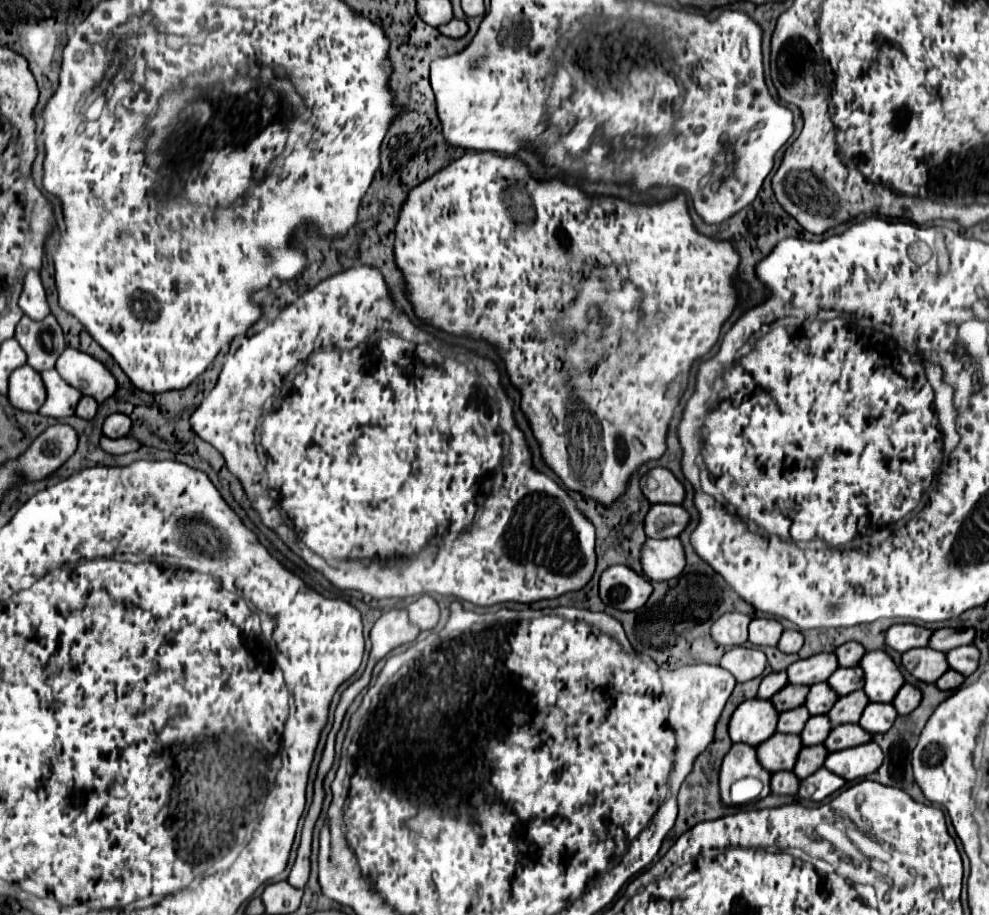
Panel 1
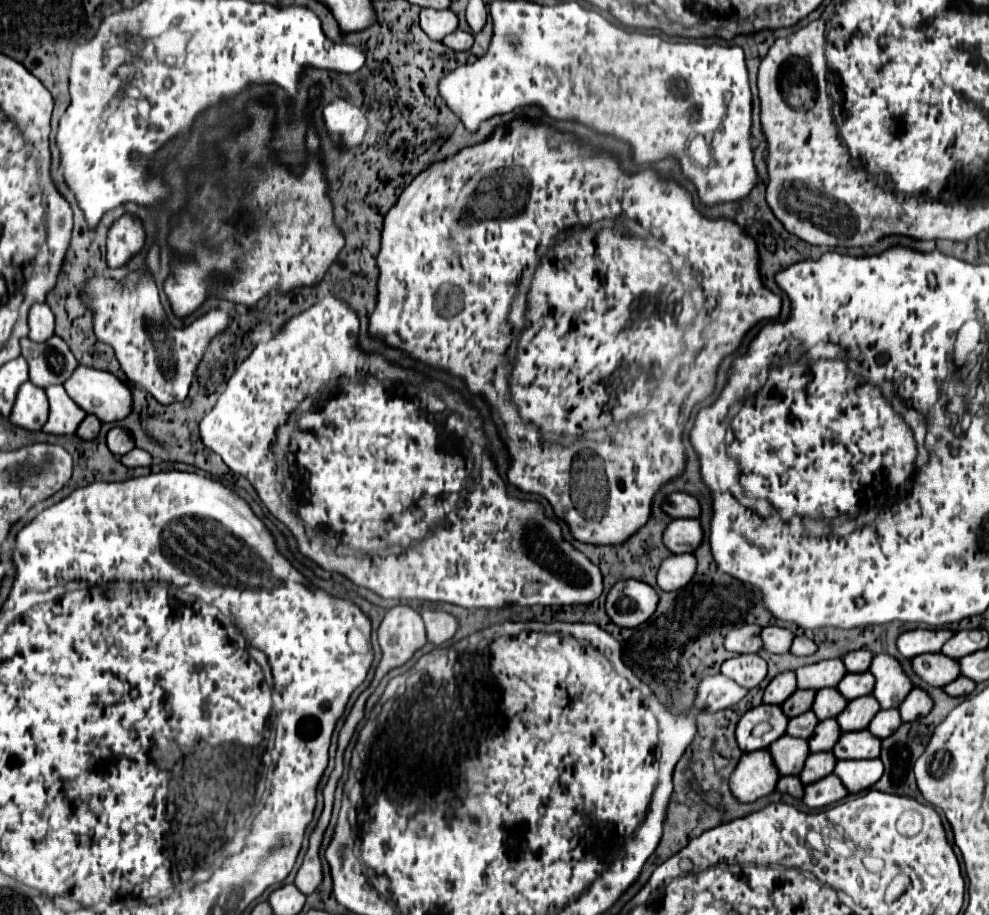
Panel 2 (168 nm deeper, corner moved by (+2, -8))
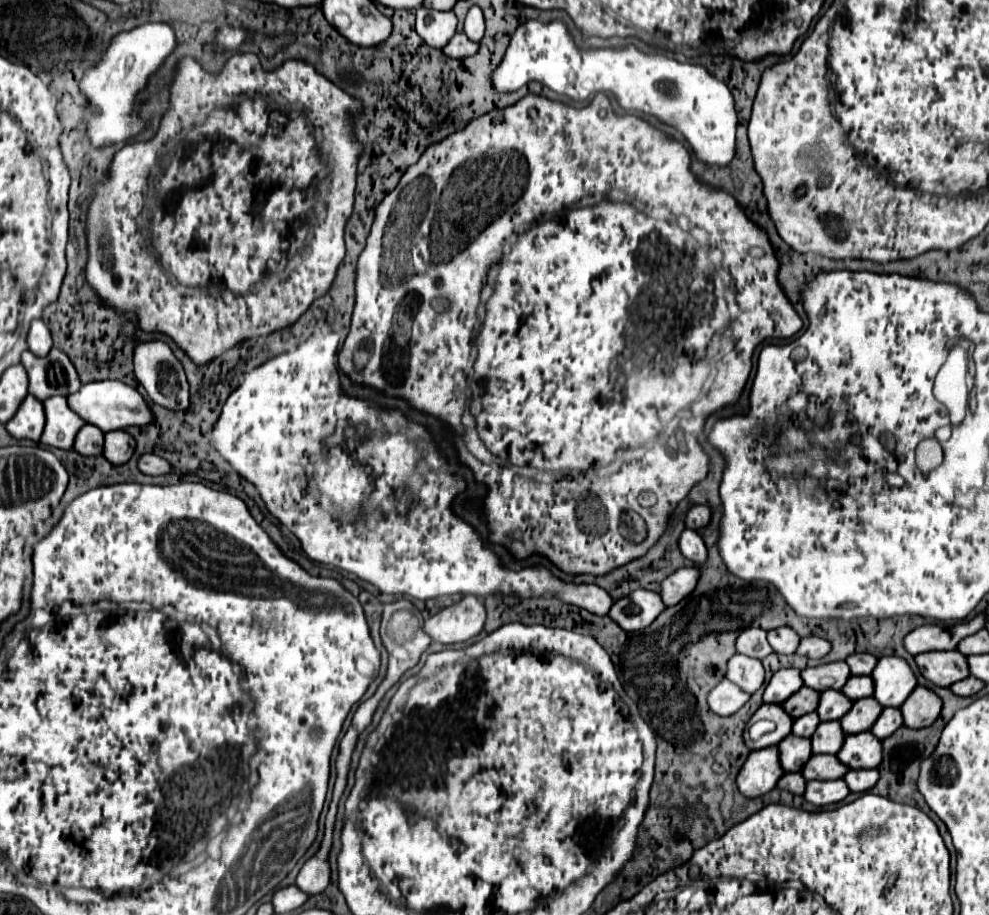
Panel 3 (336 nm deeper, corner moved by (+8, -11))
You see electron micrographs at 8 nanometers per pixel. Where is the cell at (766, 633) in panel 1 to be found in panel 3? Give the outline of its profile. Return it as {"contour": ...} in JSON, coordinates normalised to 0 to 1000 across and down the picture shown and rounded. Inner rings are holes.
{"contour":[[[788,685],[782,690],[776,690],[776,698],[784,714],[794,714],[794,716],[804,714],[806,703],[810,701],[810,696],[800,685]]]}

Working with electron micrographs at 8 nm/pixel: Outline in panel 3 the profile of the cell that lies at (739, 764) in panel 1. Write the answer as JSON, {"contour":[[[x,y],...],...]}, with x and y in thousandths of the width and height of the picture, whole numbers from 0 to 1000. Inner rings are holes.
{"contour":[[[786,816],[759,821],[745,847],[745,860],[749,869],[753,869],[755,873],[769,871],[786,858],[786,851],[790,847],[792,847],[792,840],[788,836]]]}

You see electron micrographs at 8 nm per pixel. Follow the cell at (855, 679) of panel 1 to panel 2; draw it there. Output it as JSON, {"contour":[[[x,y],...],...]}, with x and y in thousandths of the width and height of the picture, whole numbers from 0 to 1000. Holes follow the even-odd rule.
{"contour":[[[871,734],[871,737],[856,737],[846,754],[856,763],[856,765],[865,765],[871,761],[881,758],[881,752],[885,750],[885,739],[881,739],[881,734]]]}

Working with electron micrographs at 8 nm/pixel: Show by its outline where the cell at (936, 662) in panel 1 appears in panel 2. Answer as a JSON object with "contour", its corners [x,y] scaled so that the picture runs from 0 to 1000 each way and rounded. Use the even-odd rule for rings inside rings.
{"contour":[[[929,715],[923,719],[925,734],[943,750],[958,750],[960,745],[968,743],[970,737],[970,721],[962,721],[960,717],[949,715]]]}

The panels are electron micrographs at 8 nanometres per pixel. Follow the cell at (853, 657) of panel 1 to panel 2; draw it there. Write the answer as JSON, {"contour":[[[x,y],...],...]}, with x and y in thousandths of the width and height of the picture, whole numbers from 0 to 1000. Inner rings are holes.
{"contour":[[[865,710],[865,713],[858,713],[858,715],[852,717],[852,723],[856,728],[856,734],[873,734],[873,732],[879,732],[881,721],[883,721],[883,715],[877,713],[877,710]]]}

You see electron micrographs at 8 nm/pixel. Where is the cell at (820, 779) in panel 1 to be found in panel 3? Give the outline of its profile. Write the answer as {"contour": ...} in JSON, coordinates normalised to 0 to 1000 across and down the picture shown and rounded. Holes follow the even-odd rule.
{"contour":[[[842,851],[842,854],[818,854],[814,862],[814,875],[832,882],[840,878],[848,878],[858,869],[858,862],[852,851]]]}

